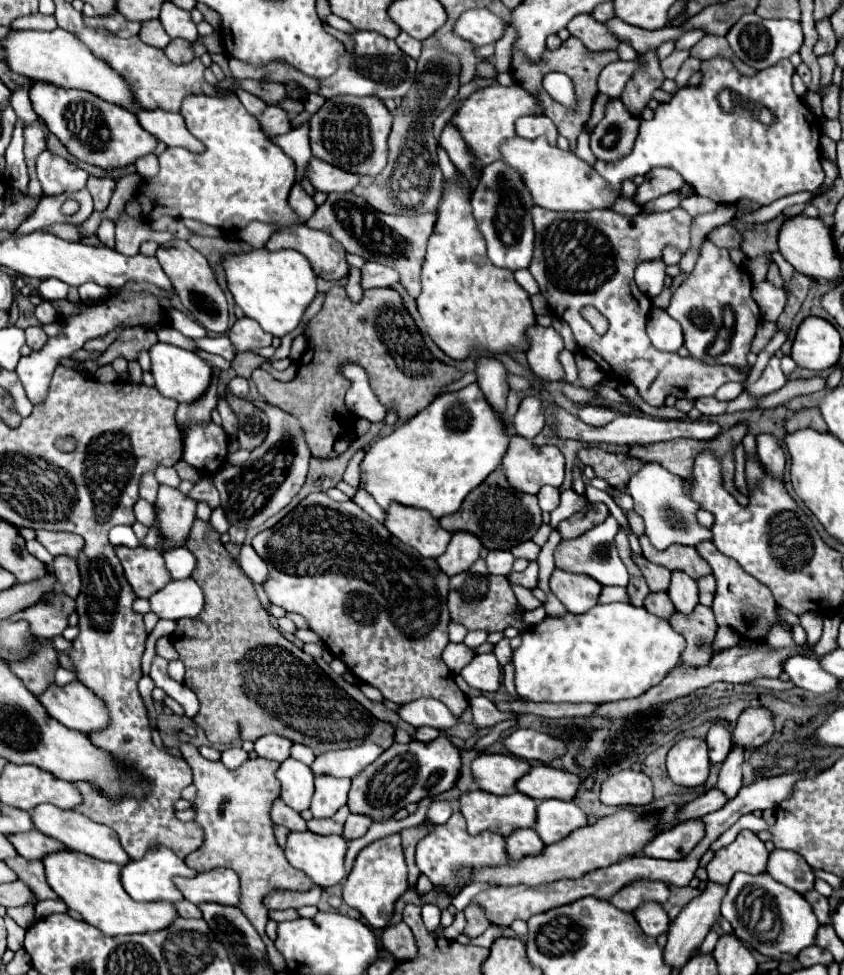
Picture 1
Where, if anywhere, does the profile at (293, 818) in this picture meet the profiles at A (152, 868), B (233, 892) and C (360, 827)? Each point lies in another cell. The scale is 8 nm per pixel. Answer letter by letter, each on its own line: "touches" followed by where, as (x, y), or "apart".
A: apart
B: apart
C: apart

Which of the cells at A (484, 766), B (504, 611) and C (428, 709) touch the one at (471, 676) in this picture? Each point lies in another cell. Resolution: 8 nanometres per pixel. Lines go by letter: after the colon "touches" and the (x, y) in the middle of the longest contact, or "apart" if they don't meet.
A: apart
B: apart
C: apart

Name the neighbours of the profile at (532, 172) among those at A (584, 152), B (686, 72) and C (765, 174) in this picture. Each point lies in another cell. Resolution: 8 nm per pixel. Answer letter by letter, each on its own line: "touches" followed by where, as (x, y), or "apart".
A: touches (582, 160)
B: apart
C: touches (605, 181)

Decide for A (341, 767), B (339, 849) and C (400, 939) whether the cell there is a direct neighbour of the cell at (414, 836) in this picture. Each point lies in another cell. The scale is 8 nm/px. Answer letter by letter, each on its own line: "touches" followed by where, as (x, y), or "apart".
A: apart
B: apart
C: apart

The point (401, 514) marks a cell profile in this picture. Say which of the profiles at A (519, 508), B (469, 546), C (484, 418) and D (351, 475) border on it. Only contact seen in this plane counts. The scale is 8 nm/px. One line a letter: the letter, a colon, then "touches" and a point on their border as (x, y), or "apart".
A: touches (444, 528)
B: touches (446, 547)
C: touches (414, 507)
D: apart

